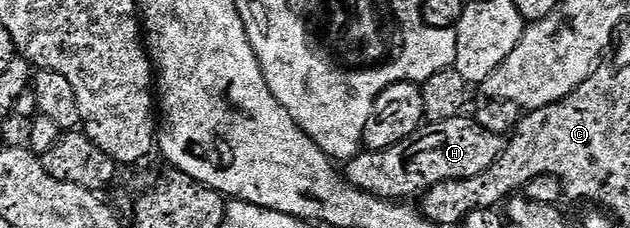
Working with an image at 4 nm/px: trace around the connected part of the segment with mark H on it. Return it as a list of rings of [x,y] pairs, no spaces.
[[[459,116],[443,122],[430,122],[414,137],[387,150],[359,152],[345,163],[346,181],[377,198],[410,200],[413,194],[421,195],[441,182],[455,182],[461,178],[480,176],[502,155],[503,135],[488,132],[477,117]]]

